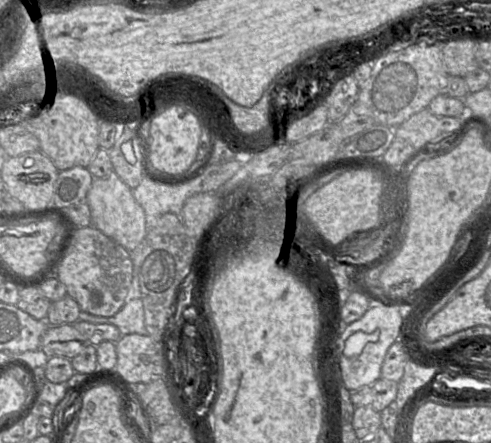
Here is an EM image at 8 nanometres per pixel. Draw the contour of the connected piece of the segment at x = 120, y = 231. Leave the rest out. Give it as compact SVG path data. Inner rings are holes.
M112 171L104 178L94 178L86 195L91 212L91 225L128 251L135 250L146 236L146 217L130 189Z

